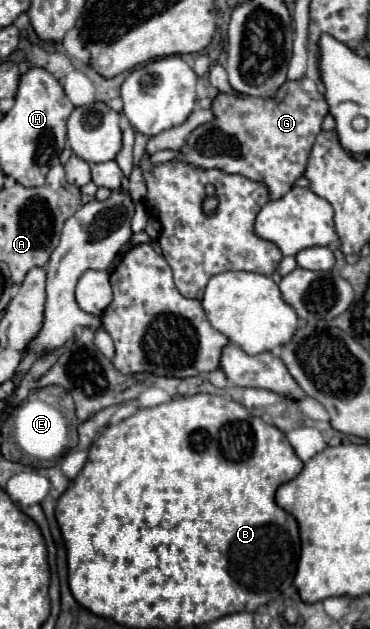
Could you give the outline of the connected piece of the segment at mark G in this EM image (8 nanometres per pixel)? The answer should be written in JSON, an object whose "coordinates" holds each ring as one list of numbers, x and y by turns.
{"coordinates":[[303,76,299,80,287,80,273,98,219,92,211,100,211,112,213,120,197,126,179,148,183,162,201,170,219,168,225,174,245,176,267,186,271,200,279,200,303,176,329,104,321,88]]}

